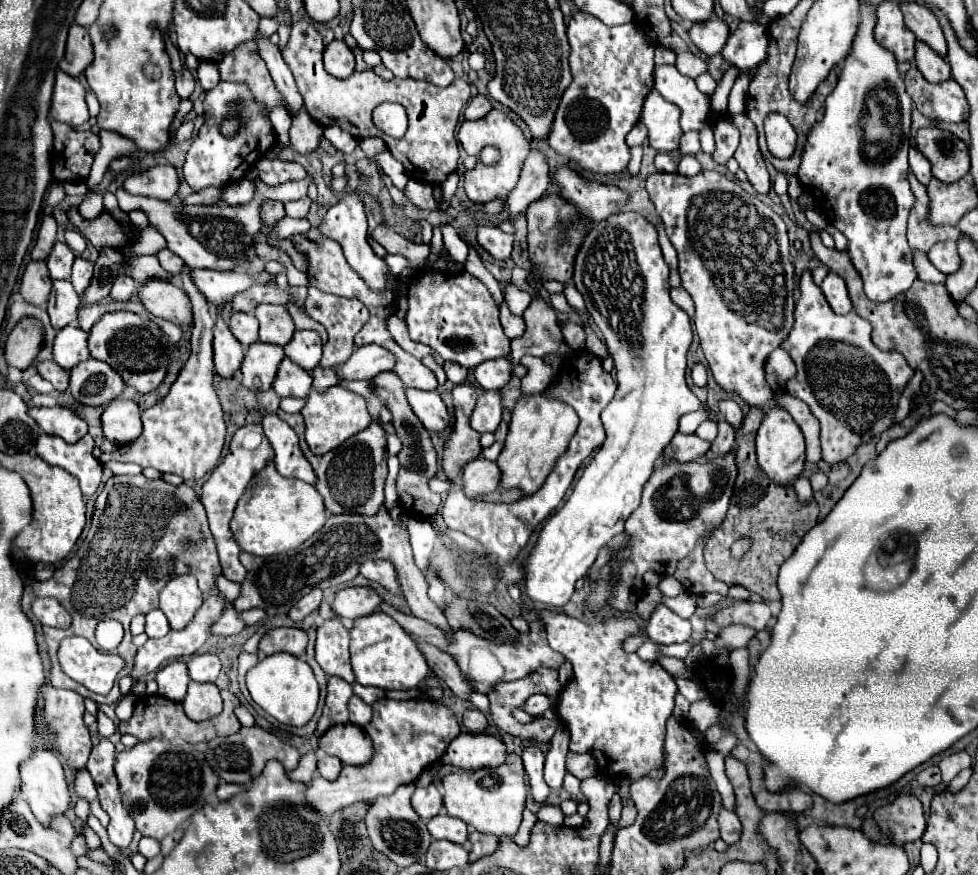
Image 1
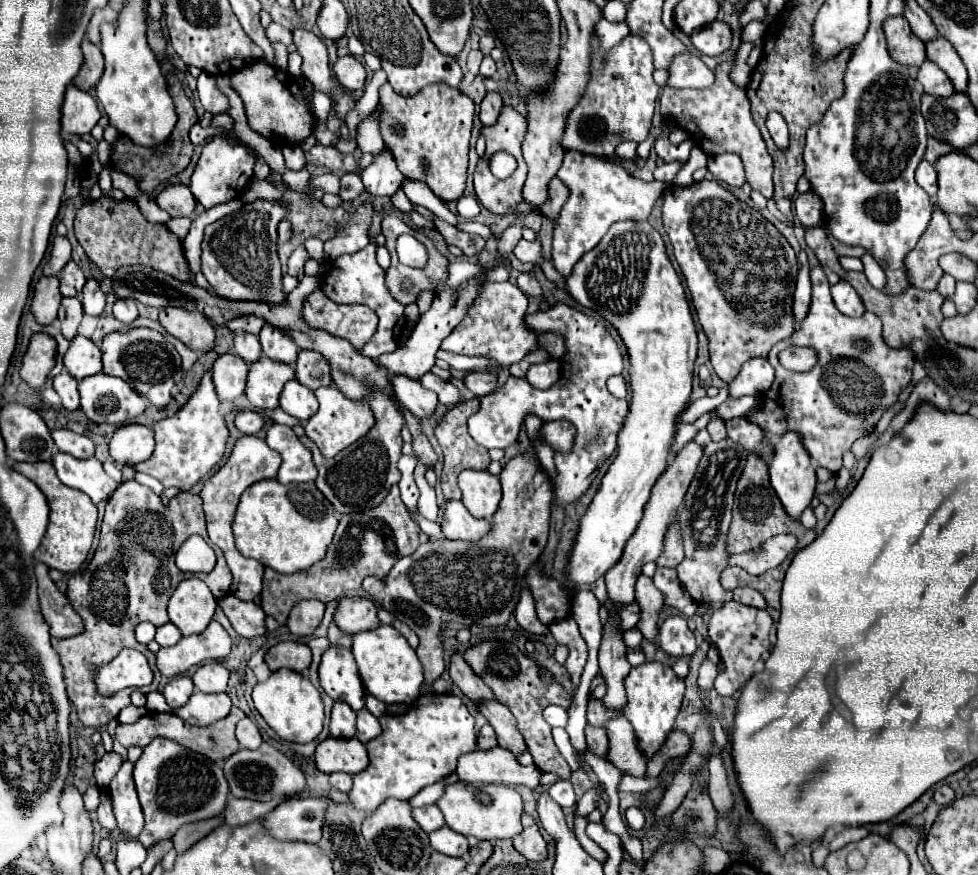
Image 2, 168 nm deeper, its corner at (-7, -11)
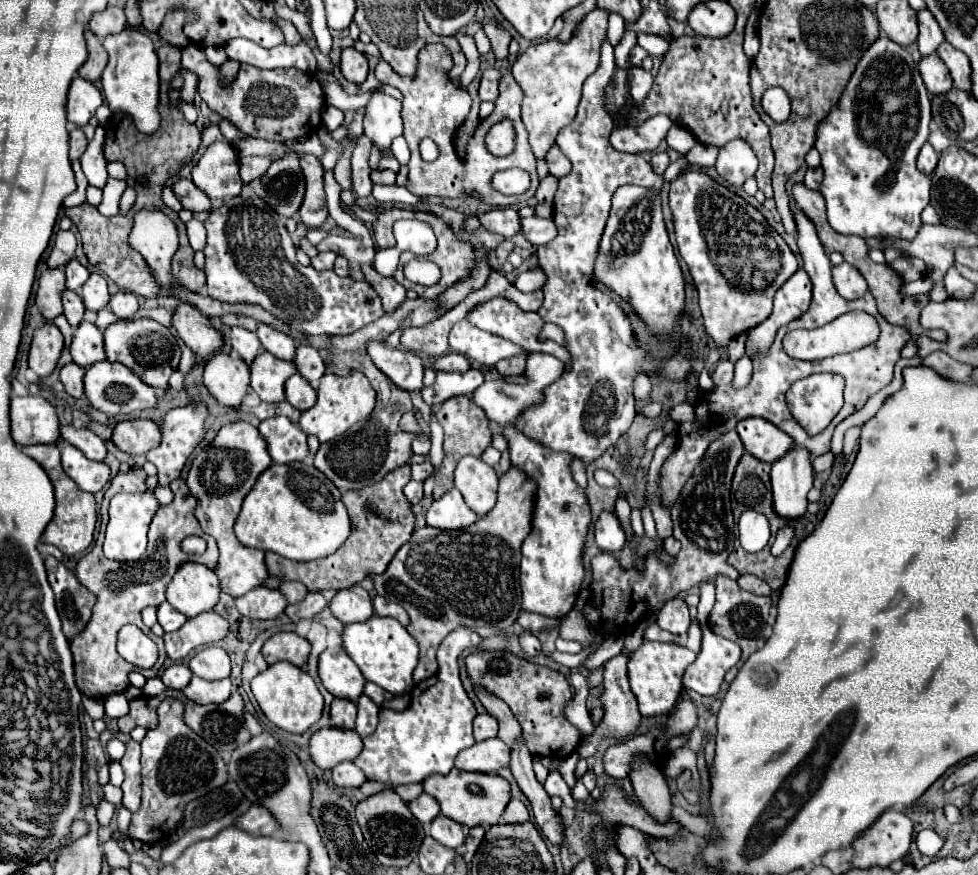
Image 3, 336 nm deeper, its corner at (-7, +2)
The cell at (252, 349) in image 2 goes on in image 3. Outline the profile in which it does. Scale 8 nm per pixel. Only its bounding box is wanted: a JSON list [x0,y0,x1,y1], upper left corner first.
[231,327,261,363]

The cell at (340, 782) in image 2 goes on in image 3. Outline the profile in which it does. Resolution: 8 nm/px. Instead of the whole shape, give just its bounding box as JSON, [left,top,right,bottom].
[333,763,367,789]

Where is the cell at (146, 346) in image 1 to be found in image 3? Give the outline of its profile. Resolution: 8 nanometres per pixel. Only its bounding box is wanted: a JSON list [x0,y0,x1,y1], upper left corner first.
[105,319,181,389]

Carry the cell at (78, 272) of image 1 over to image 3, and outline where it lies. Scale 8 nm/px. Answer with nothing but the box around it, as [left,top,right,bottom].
[81,273,109,311]

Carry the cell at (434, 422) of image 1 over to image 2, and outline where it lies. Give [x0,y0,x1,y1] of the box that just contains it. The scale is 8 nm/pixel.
[389,376,439,418]

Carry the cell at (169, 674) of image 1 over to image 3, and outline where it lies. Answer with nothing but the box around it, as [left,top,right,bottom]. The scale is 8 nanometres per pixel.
[161,663,193,689]

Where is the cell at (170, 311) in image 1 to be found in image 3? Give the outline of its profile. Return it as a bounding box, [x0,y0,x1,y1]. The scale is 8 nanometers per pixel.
[173,303,223,357]

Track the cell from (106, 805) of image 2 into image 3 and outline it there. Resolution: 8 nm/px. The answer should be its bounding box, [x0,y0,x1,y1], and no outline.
[103,783,121,807]

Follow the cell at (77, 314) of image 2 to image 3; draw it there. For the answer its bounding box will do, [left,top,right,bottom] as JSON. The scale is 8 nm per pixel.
[63,291,85,327]

